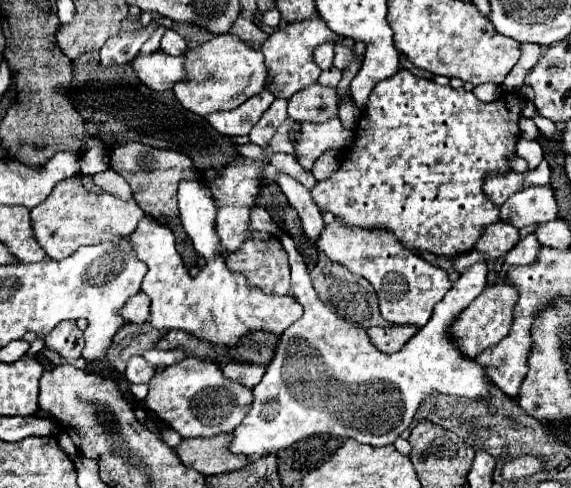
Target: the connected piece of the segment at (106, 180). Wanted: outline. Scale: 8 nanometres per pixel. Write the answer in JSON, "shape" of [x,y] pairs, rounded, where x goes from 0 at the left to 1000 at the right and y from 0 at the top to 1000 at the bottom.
{"shape":[[[189,346],[189,350],[182,350],[182,355],[161,359],[161,371],[165,371],[172,383],[179,383],[186,395],[193,395],[193,400],[203,400],[203,404],[210,404],[210,408],[217,408],[217,412],[231,408],[231,391],[228,391],[228,383],[221,379],[221,371],[217,371],[207,355],[200,355],[196,346]]]}

